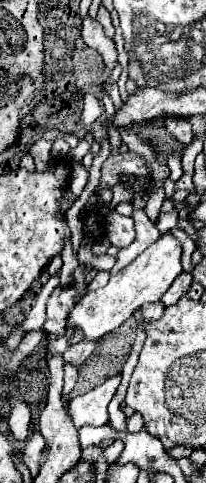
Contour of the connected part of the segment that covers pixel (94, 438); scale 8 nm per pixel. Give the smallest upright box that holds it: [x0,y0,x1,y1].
[80,425,114,449]

